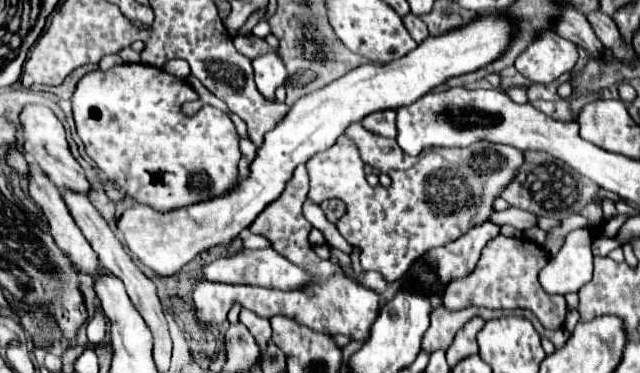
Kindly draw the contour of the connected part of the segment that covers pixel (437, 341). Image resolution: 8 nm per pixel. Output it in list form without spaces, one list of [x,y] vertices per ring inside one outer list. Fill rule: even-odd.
[[[438,307],[430,313],[430,327],[422,339],[422,351],[434,353],[438,349],[446,349],[450,347],[456,331],[470,321],[474,315],[482,315],[486,317],[488,311],[484,311],[482,307],[466,307],[466,309],[458,309],[458,311],[448,311],[446,307]]]

